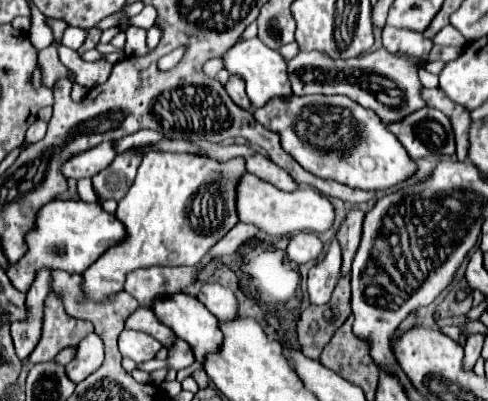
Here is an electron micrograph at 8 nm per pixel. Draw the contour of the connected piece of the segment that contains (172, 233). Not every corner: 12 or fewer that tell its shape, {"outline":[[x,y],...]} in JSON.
{"outline":[[150,150],[118,202],[128,238],[82,276],[192,266],[238,224],[242,158]]}

